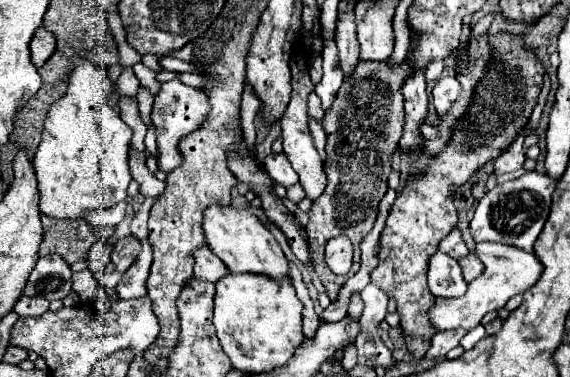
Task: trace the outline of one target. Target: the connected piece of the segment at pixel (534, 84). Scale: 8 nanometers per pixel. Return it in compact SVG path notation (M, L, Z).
M497 32L487 34L487 42L493 48L491 60L483 80L473 90L473 102L469 104L467 114L455 126L451 142L433 156L431 164L423 172L411 172L407 178L401 194L395 198L389 210L385 230L381 234L379 266L371 272L371 282L389 298L395 298L405 344L415 360L425 356L435 334L429 320L429 308L435 304L435 298L425 284L425 268L439 242L457 224L457 210L453 206L455 190L469 182L477 170L481 170L489 160L497 158L515 140L515 136L527 124L543 88L543 62L533 50L525 50L519 36Z

